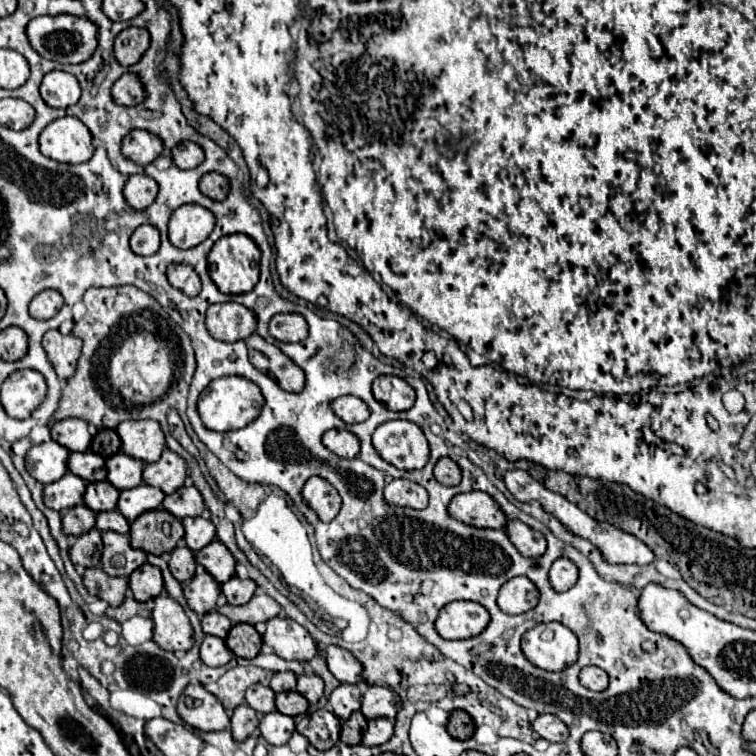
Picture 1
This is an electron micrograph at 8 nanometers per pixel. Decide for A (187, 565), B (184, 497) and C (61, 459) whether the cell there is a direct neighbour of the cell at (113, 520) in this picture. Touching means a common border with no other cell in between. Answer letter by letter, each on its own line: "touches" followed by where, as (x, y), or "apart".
A: apart
B: apart
C: apart

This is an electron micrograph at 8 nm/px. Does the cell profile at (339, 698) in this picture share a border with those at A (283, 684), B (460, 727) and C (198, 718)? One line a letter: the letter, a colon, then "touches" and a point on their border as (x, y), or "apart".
A: apart
B: apart
C: apart

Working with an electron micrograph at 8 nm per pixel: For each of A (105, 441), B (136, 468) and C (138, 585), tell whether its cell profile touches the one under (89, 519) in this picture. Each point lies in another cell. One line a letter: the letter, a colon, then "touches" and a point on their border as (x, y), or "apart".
A: apart
B: apart
C: apart

